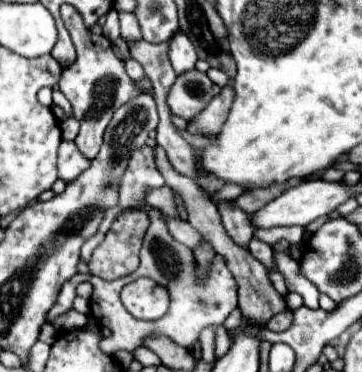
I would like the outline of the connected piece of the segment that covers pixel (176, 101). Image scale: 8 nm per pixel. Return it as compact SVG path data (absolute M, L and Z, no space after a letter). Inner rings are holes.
M193 69L177 77L177 81L169 91L167 105L171 107L173 115L191 121L195 115L199 115L199 111L207 107L207 103L215 95L217 95L217 85L207 77L207 73Z

